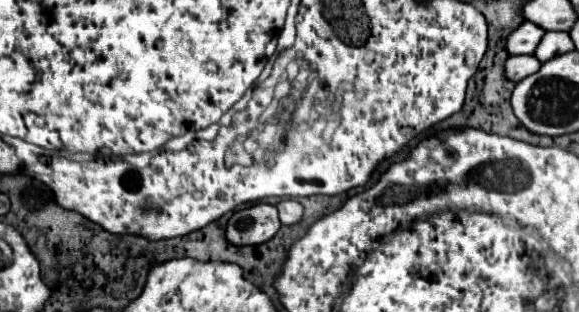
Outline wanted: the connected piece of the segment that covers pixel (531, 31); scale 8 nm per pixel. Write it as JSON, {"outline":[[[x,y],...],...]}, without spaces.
{"outline":[[[523,22],[509,38],[507,38],[507,52],[509,54],[533,54],[539,46],[545,30],[535,26],[533,22]]]}

